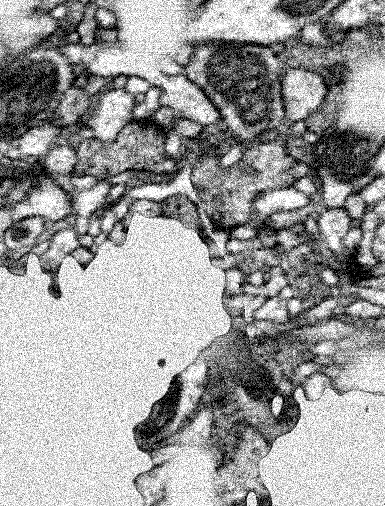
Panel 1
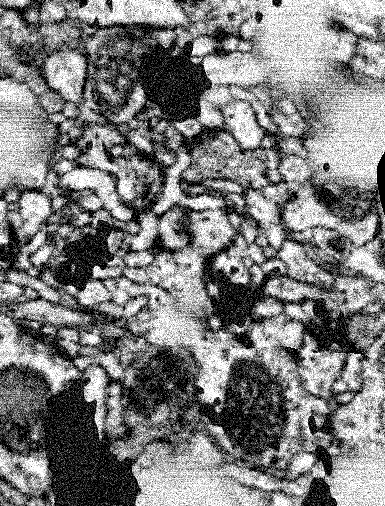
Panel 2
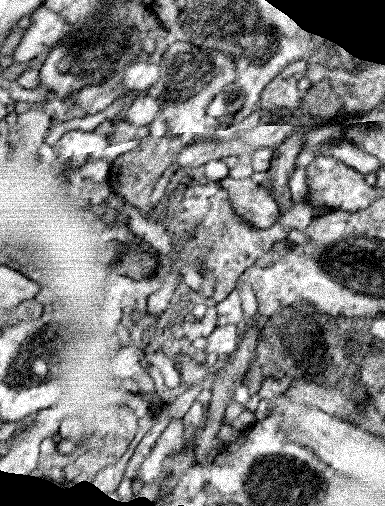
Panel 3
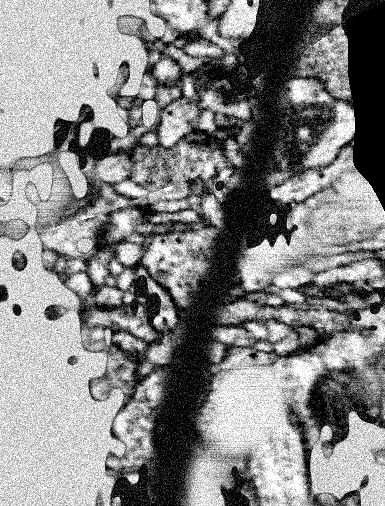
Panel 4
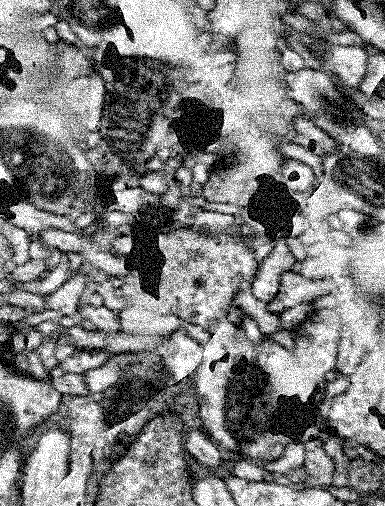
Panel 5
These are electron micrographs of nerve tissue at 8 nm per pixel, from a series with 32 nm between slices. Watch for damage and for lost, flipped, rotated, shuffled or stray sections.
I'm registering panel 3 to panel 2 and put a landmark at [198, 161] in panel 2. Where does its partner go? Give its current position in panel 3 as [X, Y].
[135, 194]

